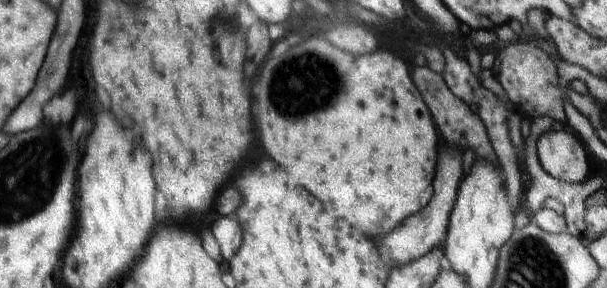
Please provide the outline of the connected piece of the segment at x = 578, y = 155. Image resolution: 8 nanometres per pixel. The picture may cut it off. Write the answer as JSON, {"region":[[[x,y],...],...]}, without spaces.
{"region":[[[568,129],[550,130],[537,139],[537,159],[542,169],[563,182],[579,184],[591,177],[584,141]]]}

